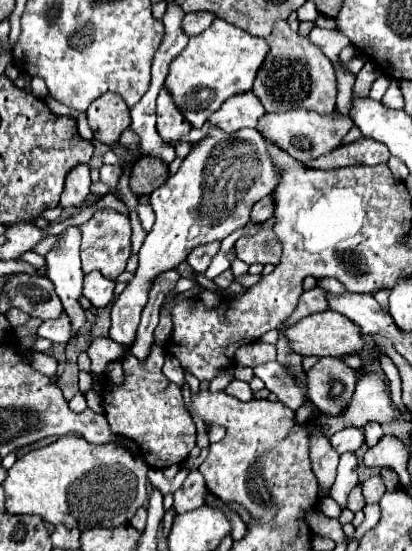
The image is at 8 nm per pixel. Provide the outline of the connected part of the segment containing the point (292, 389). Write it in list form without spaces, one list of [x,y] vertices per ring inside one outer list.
[[[266,362],[254,368],[254,374],[266,384],[266,388],[278,396],[278,402],[282,402],[284,406],[298,410],[304,402],[306,396],[302,392],[302,388],[298,386],[296,378],[292,376],[292,372],[282,366],[280,362]]]

